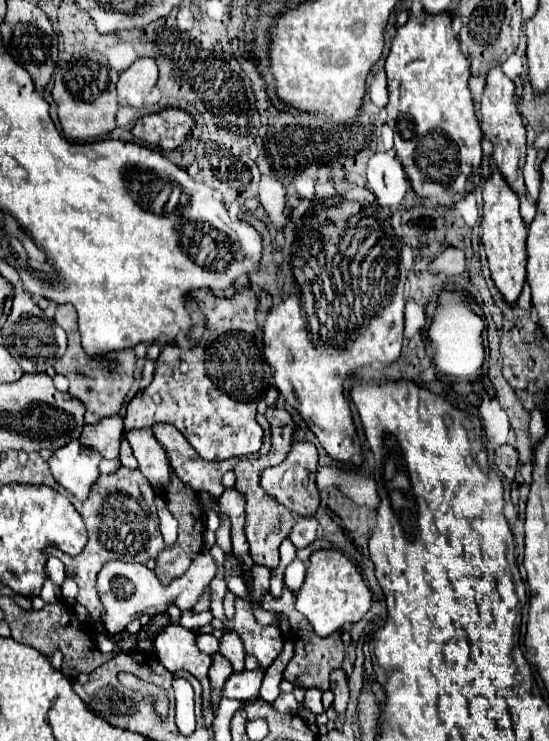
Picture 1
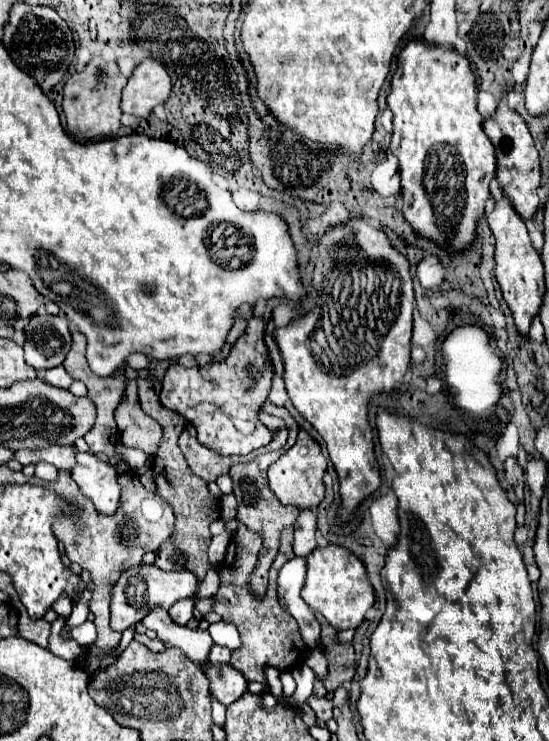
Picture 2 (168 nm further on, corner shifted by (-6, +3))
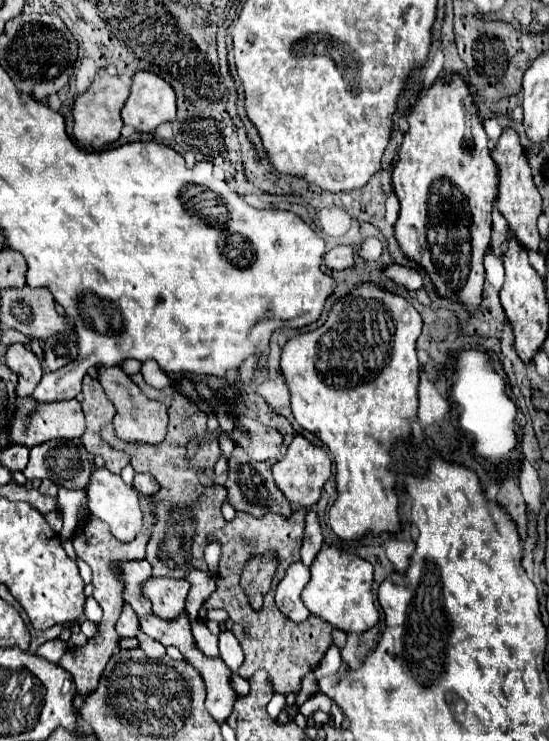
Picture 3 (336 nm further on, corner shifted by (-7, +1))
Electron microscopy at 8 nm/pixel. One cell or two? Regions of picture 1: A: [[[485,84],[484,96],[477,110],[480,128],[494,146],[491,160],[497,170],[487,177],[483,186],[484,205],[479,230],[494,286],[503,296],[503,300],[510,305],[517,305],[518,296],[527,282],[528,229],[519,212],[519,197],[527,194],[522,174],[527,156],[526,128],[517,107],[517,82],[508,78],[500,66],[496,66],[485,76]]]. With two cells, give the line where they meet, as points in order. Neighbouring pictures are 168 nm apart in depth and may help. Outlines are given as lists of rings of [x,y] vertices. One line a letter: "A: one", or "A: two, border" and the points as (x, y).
A: two, border (496, 170), (506, 183), (518, 197)

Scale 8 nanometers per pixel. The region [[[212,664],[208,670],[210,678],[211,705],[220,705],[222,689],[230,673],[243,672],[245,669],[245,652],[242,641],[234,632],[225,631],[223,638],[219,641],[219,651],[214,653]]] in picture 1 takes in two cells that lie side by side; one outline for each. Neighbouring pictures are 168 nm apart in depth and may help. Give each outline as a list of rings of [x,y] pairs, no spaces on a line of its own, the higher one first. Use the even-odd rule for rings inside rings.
[[[225,631],[223,638],[219,641],[219,652],[226,656],[233,666],[233,672],[243,672],[245,669],[245,652],[242,641],[234,632]]]
[[[217,651],[212,657],[212,664],[208,670],[208,678],[210,678],[210,699],[211,705],[216,707],[220,705],[222,689],[230,673],[233,673],[233,666],[230,660]]]

